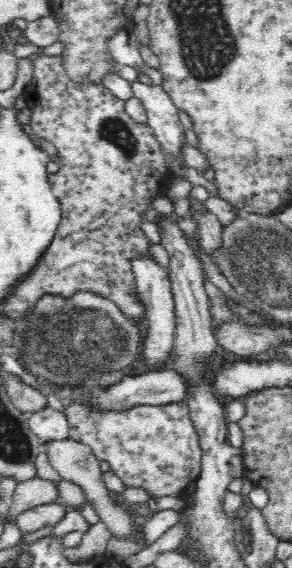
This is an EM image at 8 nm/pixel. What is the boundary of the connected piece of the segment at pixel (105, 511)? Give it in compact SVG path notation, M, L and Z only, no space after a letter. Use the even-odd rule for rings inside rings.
M69 438L65 442L63 440L49 442L49 444L43 445L43 449L49 455L51 466L63 480L74 482L85 490L86 500L94 504L100 520L107 525L109 531L119 538L132 540L138 529L131 519L131 514L125 511L126 507L117 503L114 497L112 497L113 494L105 487L99 467L99 460L94 456L91 447Z

